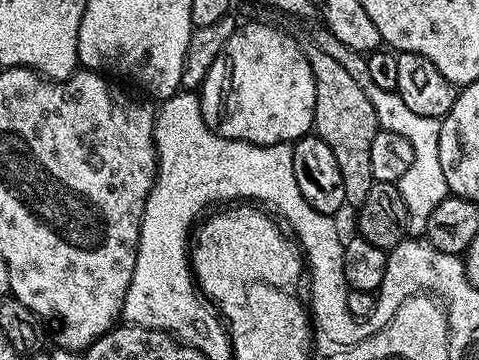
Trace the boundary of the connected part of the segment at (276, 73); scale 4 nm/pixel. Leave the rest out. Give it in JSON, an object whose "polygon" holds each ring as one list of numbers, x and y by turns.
{"polygon":[[246,23,228,37,228,45,216,57,208,77,200,88,202,116,220,137,248,141,256,145,293,144,303,135,311,134,316,105,316,77,312,77,312,65,308,65,303,44,298,44,286,31,269,27,266,23]]}

